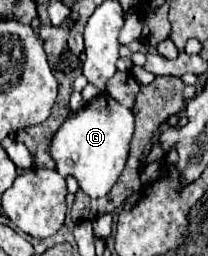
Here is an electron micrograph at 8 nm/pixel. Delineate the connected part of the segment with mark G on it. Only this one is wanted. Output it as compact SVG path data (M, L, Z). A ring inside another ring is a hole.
M102 92L86 108L74 112L54 134L50 154L56 162L56 170L62 176L72 174L78 180L80 188L90 198L104 198L116 184L120 172L124 170L132 132L134 132L132 110L120 106L106 92Z

